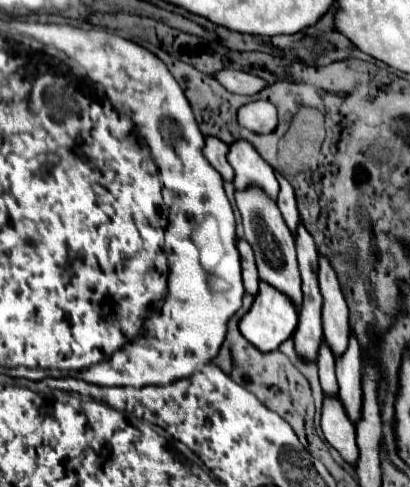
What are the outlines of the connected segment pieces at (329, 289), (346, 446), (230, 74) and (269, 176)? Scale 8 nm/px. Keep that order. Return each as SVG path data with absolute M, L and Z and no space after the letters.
M319 255L319 289L323 295L323 335L325 335L325 341L329 343L331 351L335 355L341 355L349 343L349 311L347 311L347 303L343 299L343 293L339 289L337 275L333 273L333 267L329 265L329 261L321 255Z
M325 397L323 399L323 417L321 417L321 429L325 439L341 453L341 457L355 465L359 451L355 443L355 425L347 417L339 397Z
M223 69L215 75L215 79L225 87L229 89L231 93L239 93L239 95L255 95L259 93L261 89L267 87L267 81L257 77L257 75L251 75L251 73L245 73L245 71L231 71L231 69Z
M235 141L229 145L227 161L235 171L235 187L245 189L249 185L257 185L271 199L277 199L279 183L275 179L273 169L263 161L263 157L249 145L249 141Z

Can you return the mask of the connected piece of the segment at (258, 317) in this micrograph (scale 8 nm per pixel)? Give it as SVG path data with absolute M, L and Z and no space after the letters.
M259 281L259 293L253 307L241 319L239 329L259 351L275 351L297 327L297 307L289 297Z

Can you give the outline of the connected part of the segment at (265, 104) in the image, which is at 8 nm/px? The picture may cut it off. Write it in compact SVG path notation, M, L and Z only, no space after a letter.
M253 101L239 109L239 125L253 133L273 133L277 127L277 109L269 101Z

